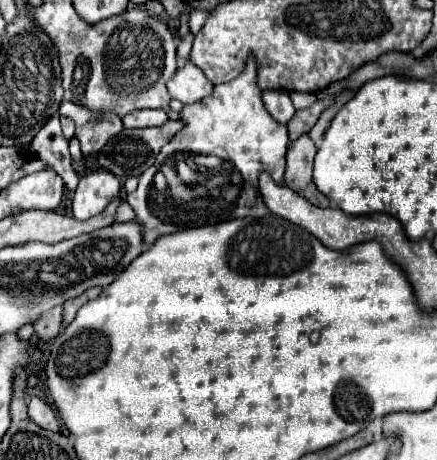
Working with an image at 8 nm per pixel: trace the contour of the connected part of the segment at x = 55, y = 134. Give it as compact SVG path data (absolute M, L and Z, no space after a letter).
M53 115L49 123L43 125L39 135L29 145L29 149L33 149L33 153L39 157L43 155L43 161L47 165L53 165L59 171L65 185L69 187L70 194L73 195L79 183L79 177L71 165L69 141L61 133L59 115Z

